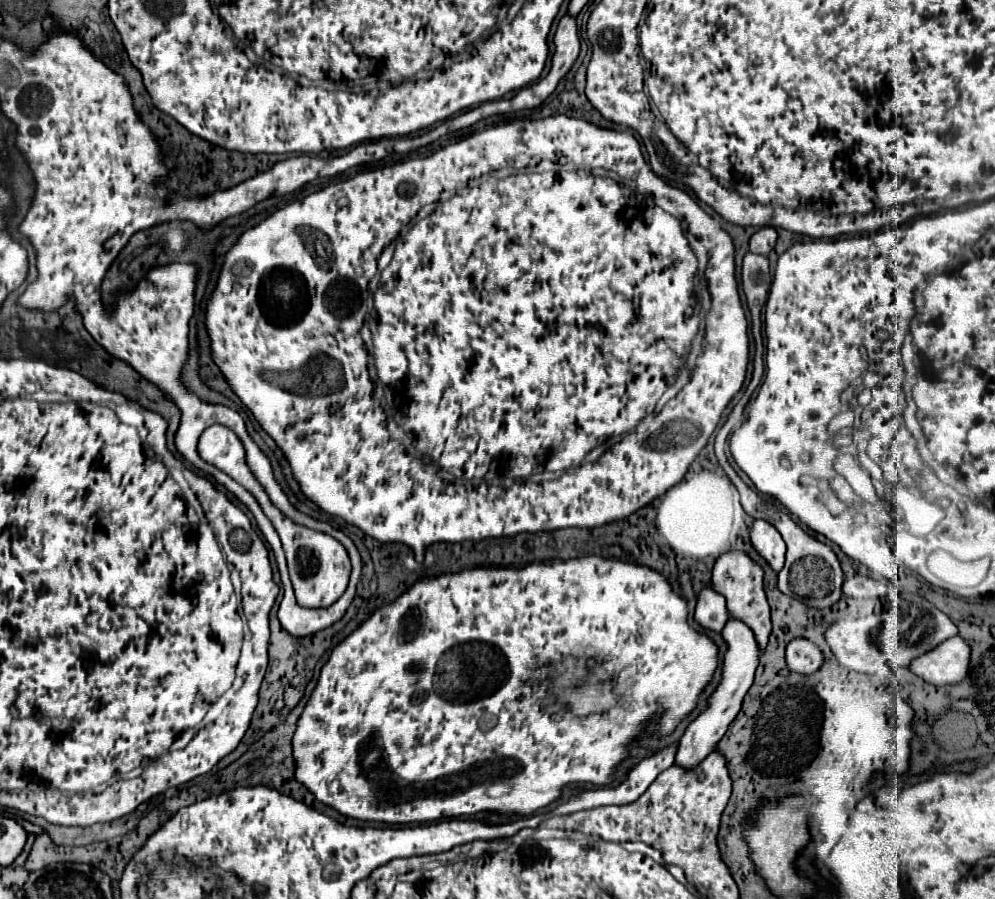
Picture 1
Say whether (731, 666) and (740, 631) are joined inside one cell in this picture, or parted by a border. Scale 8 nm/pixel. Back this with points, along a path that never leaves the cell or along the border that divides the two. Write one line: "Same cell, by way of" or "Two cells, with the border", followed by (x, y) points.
Same cell, by way of (738, 649)

